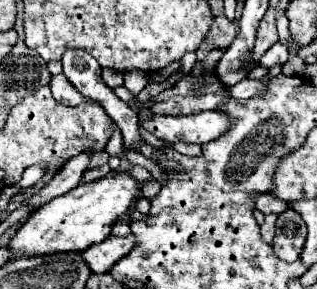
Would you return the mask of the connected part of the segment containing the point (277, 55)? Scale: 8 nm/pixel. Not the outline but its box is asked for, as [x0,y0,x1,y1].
[261,42,287,68]

